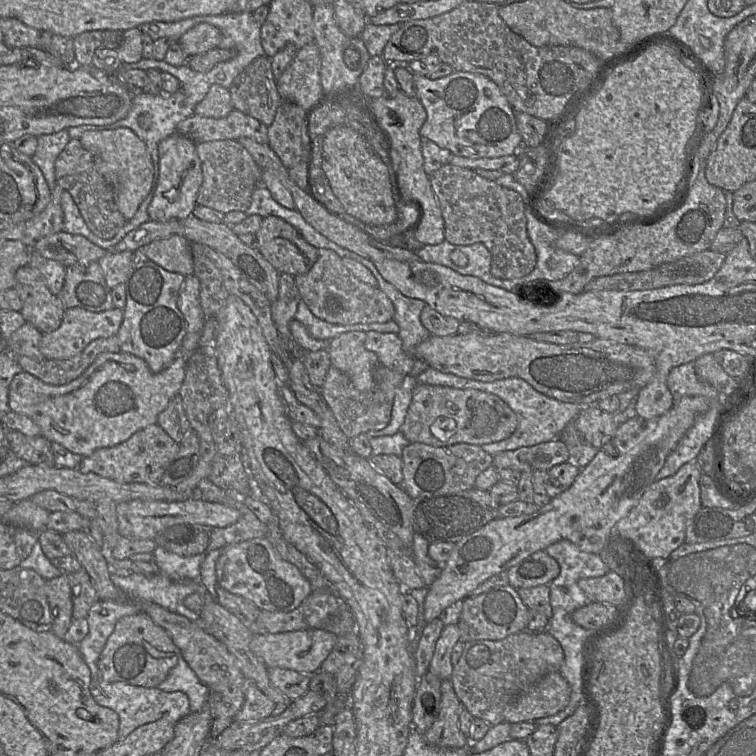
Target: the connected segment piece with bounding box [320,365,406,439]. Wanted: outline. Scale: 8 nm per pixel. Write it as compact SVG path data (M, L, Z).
M331 365L320 392L338 426L350 439L371 430L381 430L388 425L391 419L396 389L401 385L405 376L386 366L378 365L373 372L372 389L368 392L362 392L356 389L346 374Z

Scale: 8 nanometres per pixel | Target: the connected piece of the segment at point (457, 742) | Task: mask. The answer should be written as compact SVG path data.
M449 679L442 680L441 703L437 719L432 726L423 733L426 742L431 746L462 748L471 742L459 728L459 715L462 703L457 698L452 682Z

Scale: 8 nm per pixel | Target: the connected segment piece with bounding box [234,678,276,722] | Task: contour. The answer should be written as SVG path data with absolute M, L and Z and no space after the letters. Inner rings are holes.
M245 678L243 683L245 700L236 714L236 722L258 722L272 715L276 704L269 699L251 679Z

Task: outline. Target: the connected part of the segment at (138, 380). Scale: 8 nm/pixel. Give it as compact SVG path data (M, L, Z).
M101 353L93 363L75 380L65 385L50 385L36 376L22 371L16 374L9 386L10 411L30 417L41 429L41 435L82 457L95 450L116 446L134 433L157 423L158 415L164 411L171 399L179 394L187 365L187 357L178 354L163 371L153 373L147 363L130 353Z

